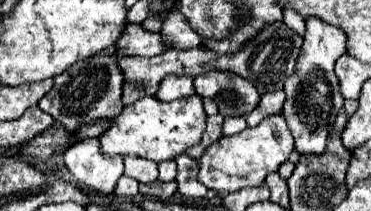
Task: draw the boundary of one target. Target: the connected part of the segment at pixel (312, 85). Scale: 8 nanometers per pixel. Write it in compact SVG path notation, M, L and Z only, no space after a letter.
M309 17L305 21L307 33L297 57L297 65L291 77L285 79L283 91L287 93L287 101L283 105L281 115L287 121L291 135L295 137L295 161L307 161L309 155L321 155L327 145L327 137L333 131L337 113L343 109L343 97L339 93L339 81L333 71L335 61L347 51L347 37L339 27L317 21Z

